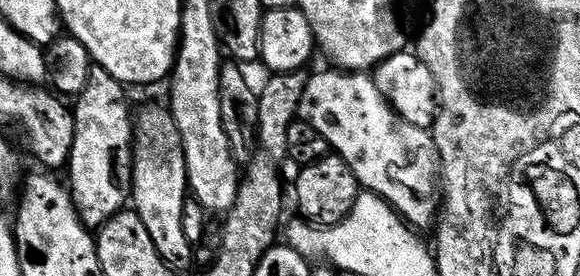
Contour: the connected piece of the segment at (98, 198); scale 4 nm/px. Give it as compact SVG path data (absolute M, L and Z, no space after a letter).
M93 70L86 89L80 92L74 103L72 116L76 122L76 132L72 149L68 154L66 186L71 194L78 217L89 229L98 229L114 213L125 210L132 193L132 165L134 162L134 115L128 112L128 103L124 100L125 84L119 83L106 72Z

